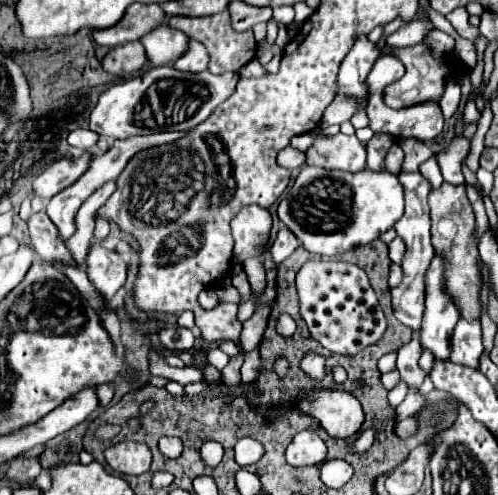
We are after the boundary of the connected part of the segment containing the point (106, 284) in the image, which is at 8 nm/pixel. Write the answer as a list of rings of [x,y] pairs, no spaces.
[[[91,246],[87,258],[87,276],[105,298],[113,296],[127,280],[127,264],[115,250],[105,250],[103,246]]]

